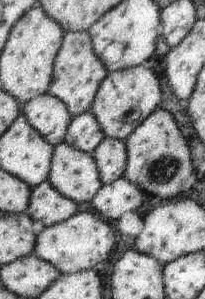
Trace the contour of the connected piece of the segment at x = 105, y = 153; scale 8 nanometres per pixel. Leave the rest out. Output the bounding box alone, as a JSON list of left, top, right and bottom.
[91,137,128,185]

